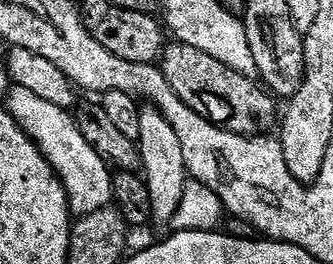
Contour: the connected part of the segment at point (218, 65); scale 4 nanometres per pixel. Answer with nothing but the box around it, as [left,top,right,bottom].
[160,42,280,135]

